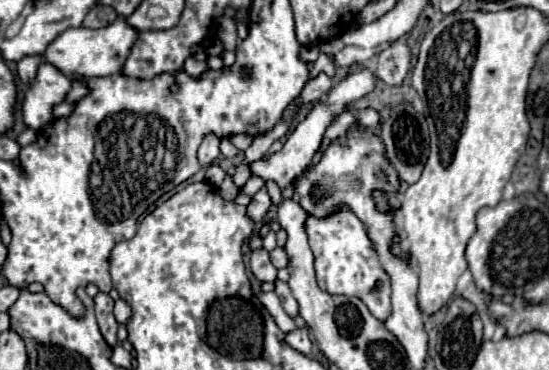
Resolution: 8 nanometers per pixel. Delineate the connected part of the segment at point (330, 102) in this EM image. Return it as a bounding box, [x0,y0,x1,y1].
[251,68,377,190]

